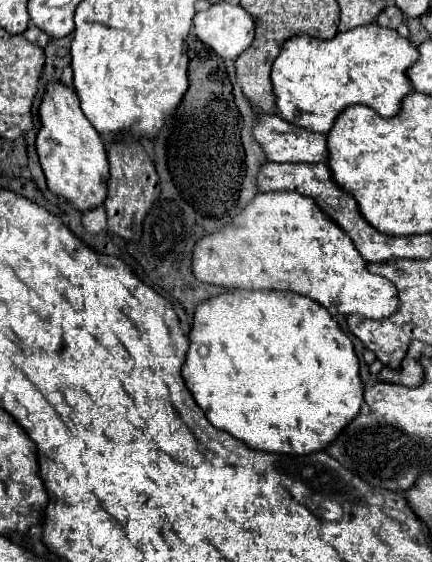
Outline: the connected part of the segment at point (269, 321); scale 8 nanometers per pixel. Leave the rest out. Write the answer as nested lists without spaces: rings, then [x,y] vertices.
[[[233,289],[225,291],[221,295],[209,297],[207,301],[199,303],[195,307],[193,315],[193,327],[191,327],[191,339],[189,339],[189,351],[185,357],[185,365],[181,369],[183,381],[187,389],[193,393],[197,405],[205,411],[207,419],[217,427],[229,431],[233,437],[245,441],[253,449],[263,449],[263,451],[273,451],[273,453],[287,453],[287,455],[307,455],[313,451],[325,449],[345,427],[349,419],[357,417],[357,411],[363,405],[363,383],[359,377],[359,361],[353,351],[351,339],[341,331],[341,327],[335,323],[331,313],[321,307],[317,301],[307,299],[305,295],[299,293],[289,293],[289,291],[249,291],[249,289]]]

